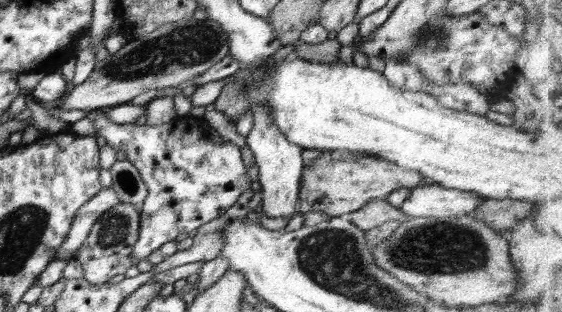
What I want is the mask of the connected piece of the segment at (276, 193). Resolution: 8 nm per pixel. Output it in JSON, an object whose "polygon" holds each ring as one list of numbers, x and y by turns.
{"polygon":[[254,105,252,107,253,127,250,133,246,135,246,149,259,169,258,183,260,183,262,192,262,205,259,210,270,217,294,217,296,211,296,202,299,199,301,188,302,170,305,168,302,153,302,147,290,143,286,135,274,125,270,111,264,105]]}

